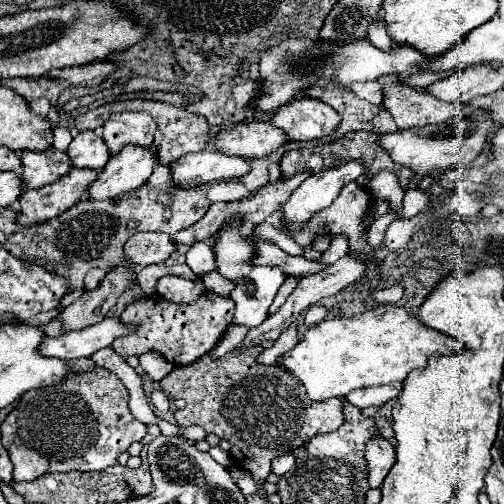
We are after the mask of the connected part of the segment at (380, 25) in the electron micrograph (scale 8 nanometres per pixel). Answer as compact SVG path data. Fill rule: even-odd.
M378 20L370 26L370 32L368 32L368 40L382 52L388 52L388 48L392 48L392 40L386 32L386 24L384 20Z

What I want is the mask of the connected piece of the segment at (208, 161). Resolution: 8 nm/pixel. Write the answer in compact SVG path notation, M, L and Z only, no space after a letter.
M220 152L184 154L170 164L170 182L180 188L196 188L218 180L236 180L250 172L250 164L238 156L224 156Z

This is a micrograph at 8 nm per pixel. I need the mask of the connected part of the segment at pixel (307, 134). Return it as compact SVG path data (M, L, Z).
M294 98L270 114L270 124L284 130L290 140L310 142L332 134L338 124L338 112L316 98Z

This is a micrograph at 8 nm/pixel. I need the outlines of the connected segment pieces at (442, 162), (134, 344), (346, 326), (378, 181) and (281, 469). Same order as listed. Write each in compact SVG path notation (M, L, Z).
M452 118L444 124L434 126L422 126L422 128L410 128L410 130L398 130L394 134L380 136L380 146L390 152L392 160L398 164L404 164L414 170L416 178L420 180L430 170L446 170L454 168L458 164L472 164L472 160L482 152L486 146L486 140L490 138L492 130L500 128L492 120L480 118Z
M204 292L192 304L174 304L158 294L140 300L138 304L130 304L120 320L122 324L134 324L134 332L130 336L120 336L114 340L112 348L122 358L140 356L144 352L158 352L174 366L186 366L208 354L218 340L224 336L234 316L234 300L228 296L220 296L214 292Z
M384 304L352 318L322 320L304 334L304 340L278 358L278 364L302 382L310 400L324 402L366 386L402 384L414 368L426 368L430 356L460 350L462 344L456 338L424 326L404 308Z
M378 172L378 176L368 180L368 190L382 200L390 200L392 212L400 216L405 191L401 188L398 178L393 172Z
M286 452L286 454L282 454L282 456L272 460L272 472L278 474L278 476L286 474L292 466L294 466L294 456L290 452Z

